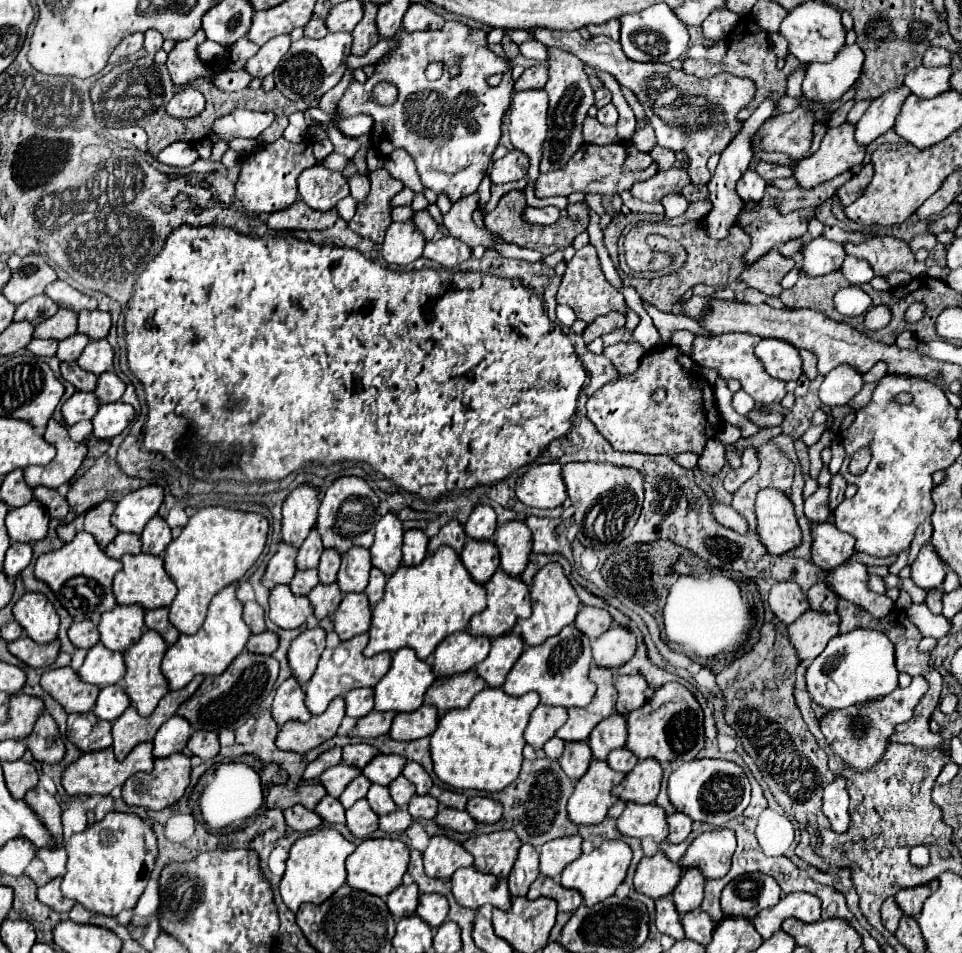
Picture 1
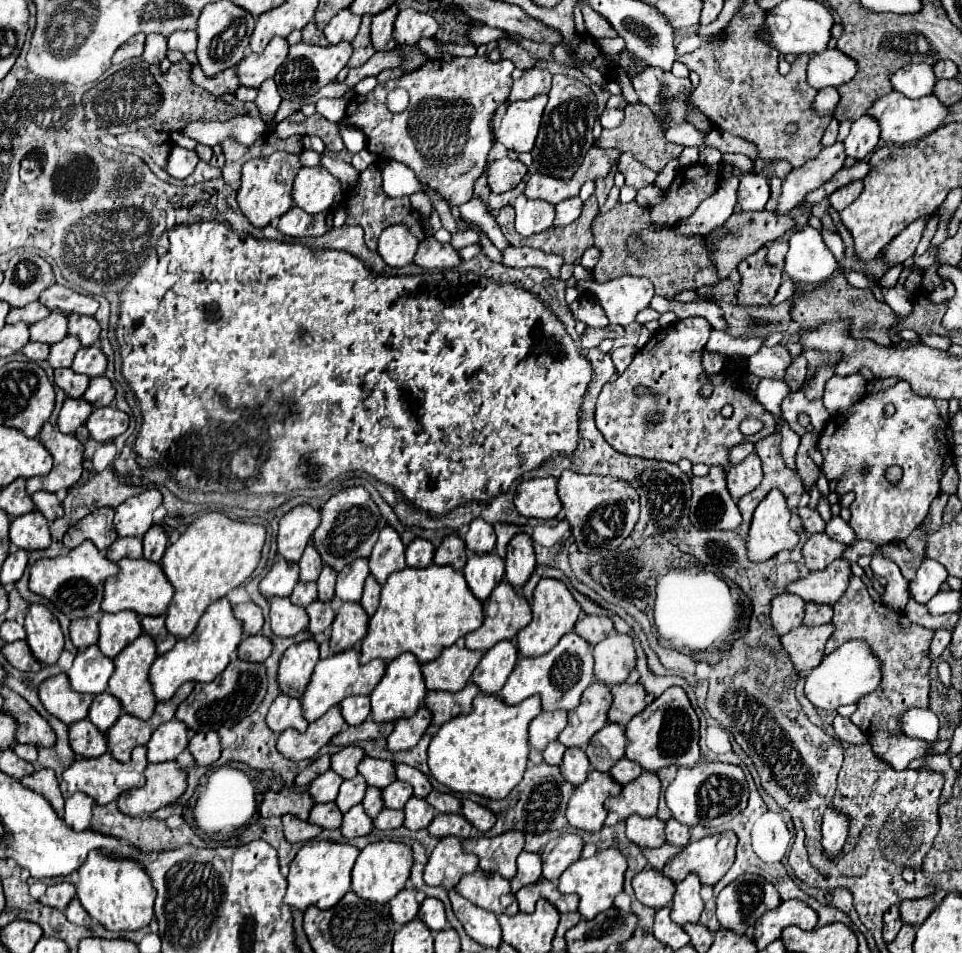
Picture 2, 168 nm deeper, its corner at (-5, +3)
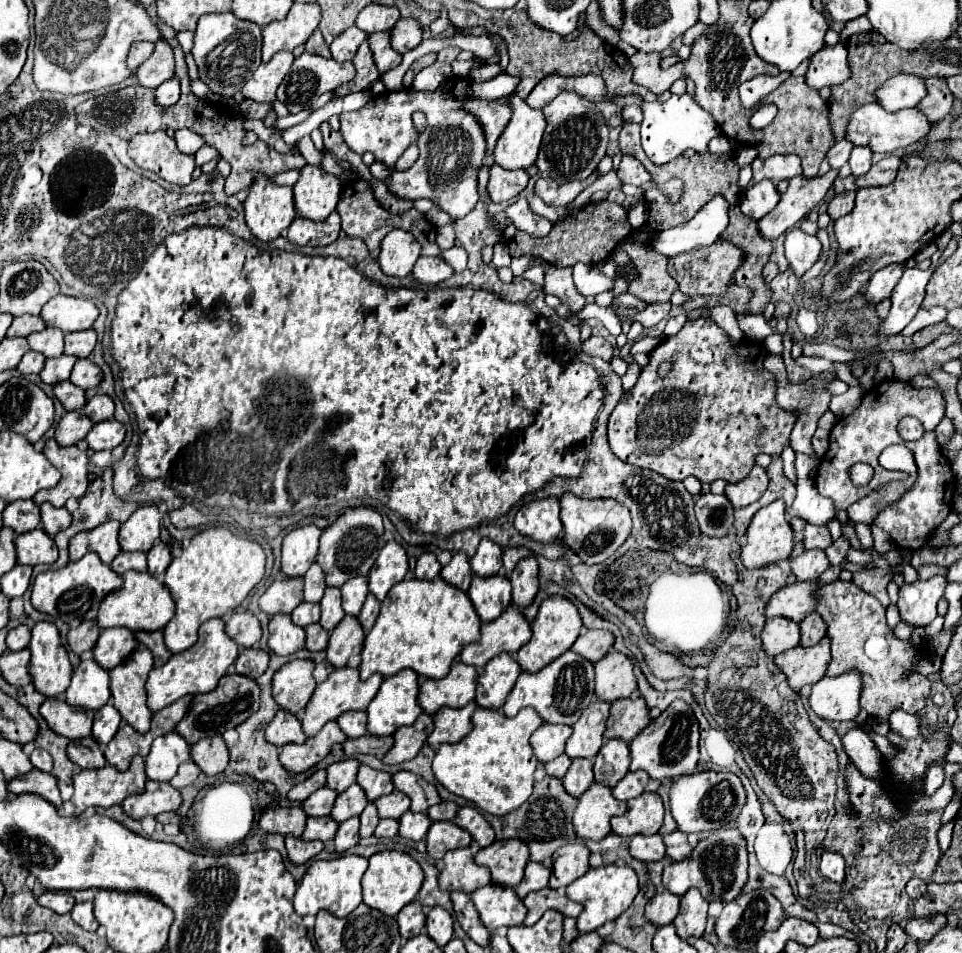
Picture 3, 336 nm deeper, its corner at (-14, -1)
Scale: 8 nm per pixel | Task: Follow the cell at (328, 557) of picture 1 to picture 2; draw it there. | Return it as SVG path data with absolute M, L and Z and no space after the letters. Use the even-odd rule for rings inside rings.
M323 567L319 579L317 579L317 591L319 591L319 601L331 601L335 595L335 577L337 571L335 569L327 569Z

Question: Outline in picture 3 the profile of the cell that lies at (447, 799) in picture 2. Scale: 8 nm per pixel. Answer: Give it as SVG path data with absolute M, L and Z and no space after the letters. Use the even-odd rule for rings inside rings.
M442 801L428 809L432 821L454 821L456 813L458 813L458 805L454 801Z

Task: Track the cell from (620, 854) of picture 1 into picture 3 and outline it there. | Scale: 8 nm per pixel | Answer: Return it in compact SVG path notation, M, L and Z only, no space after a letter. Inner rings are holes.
M614 863L612 865L602 865L598 869L588 869L582 877L578 877L566 889L566 895L572 901L578 901L578 903L584 905L584 911L576 919L580 933L596 931L604 923L622 915L630 907L630 903L634 901L636 893L638 893L638 877L636 877L634 869L630 869L626 865L614 865Z

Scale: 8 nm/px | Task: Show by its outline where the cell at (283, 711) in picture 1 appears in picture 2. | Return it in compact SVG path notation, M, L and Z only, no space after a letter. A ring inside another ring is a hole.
M279 695L269 707L267 725L273 733L283 733L285 729L297 729L299 733L303 733L309 723L303 719L299 699Z

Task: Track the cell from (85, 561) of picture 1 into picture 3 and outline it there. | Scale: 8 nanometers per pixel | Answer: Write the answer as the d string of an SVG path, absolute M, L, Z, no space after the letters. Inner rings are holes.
M86 553L78 561L70 561L62 569L44 571L32 585L32 605L56 619L66 621L70 627L78 627L82 621L96 619L98 605L114 589L122 587L122 577L100 561L96 553Z

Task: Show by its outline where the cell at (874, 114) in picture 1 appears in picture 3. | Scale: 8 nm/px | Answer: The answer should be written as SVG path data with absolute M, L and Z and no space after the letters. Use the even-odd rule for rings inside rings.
M862 145L854 147L854 149L852 149L852 155L850 155L850 161L848 161L850 167L852 167L852 175L854 175L854 177L864 175L864 173L870 169L870 165L872 165L872 157L874 157L872 149L866 149L866 147L862 147Z

